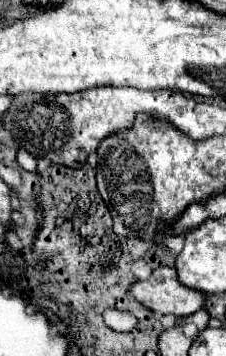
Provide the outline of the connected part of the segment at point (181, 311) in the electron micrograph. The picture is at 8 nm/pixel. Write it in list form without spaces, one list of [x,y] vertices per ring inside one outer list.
[[[159,266],[149,280],[137,280],[131,286],[131,296],[157,314],[173,314],[177,318],[191,316],[205,308],[207,294],[185,288],[175,274],[175,268]]]

